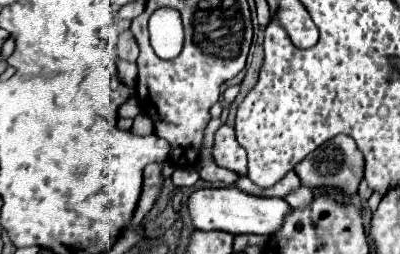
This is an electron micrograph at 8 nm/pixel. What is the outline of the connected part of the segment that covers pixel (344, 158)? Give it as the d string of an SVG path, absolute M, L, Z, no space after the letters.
M337 135L333 139L329 139L327 143L323 143L321 147L317 147L313 153L309 153L297 167L295 173L301 179L303 187L309 187L311 191L315 189L323 189L324 187L331 187L339 189L351 197L355 195L359 189L359 184L363 179L363 155L357 149L355 141L347 135Z

